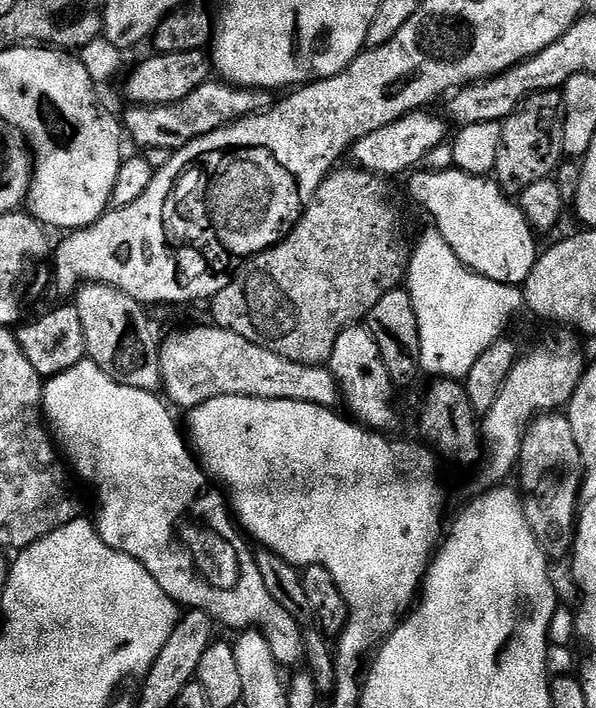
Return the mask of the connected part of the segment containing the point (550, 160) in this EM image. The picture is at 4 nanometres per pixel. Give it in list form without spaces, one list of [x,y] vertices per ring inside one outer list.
[[[559,91],[537,92],[528,97],[507,120],[503,121],[502,146],[494,179],[509,197],[519,197],[534,182],[549,179],[565,159],[562,146],[564,98]]]

